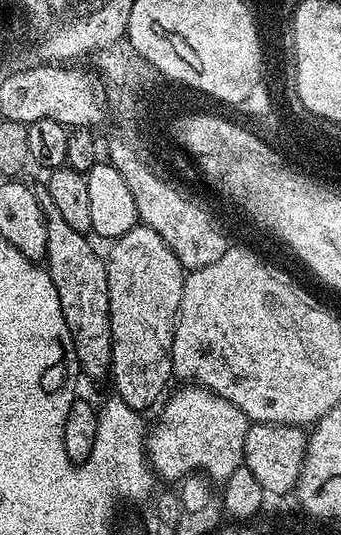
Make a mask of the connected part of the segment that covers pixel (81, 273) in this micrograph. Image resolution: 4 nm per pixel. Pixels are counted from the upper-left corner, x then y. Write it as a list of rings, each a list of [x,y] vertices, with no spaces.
[[[37,184],[34,187],[34,195],[41,211],[45,213],[45,232],[47,244],[45,245],[46,258],[44,265],[56,285],[57,296],[60,297],[60,309],[64,313],[64,321],[68,325],[68,333],[72,333],[72,345],[74,346],[74,359],[82,366],[82,371],[90,379],[107,378],[108,368],[112,361],[112,325],[110,324],[110,290],[108,289],[108,275],[106,261],[102,253],[98,253],[95,247],[86,239],[83,232],[73,229],[72,225],[61,216],[56,201],[48,192],[45,184]]]

